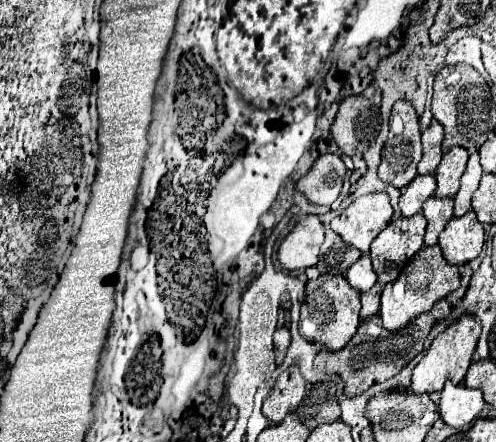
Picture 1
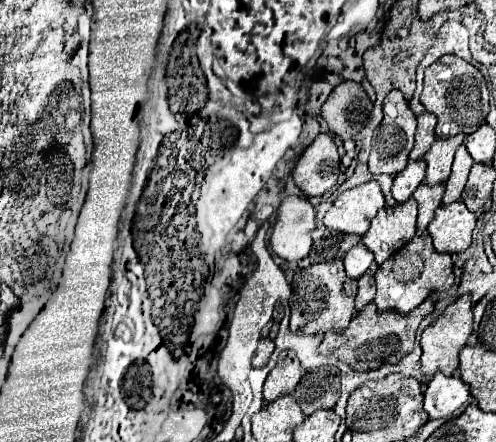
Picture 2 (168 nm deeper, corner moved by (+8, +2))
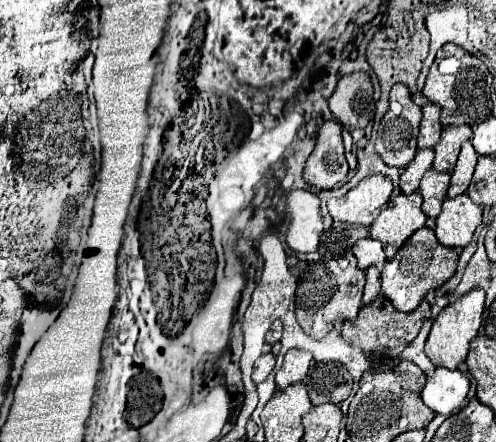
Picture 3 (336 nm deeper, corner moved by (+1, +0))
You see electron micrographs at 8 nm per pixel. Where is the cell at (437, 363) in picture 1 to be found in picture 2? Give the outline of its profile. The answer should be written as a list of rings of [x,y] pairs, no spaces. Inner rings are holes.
[[[460,296],[456,302],[452,302],[444,314],[430,324],[424,332],[422,332],[422,358],[420,358],[420,372],[426,378],[432,378],[436,372],[444,372],[446,376],[452,376],[454,370],[458,368],[458,352],[460,348],[466,346],[468,336],[472,334],[472,304],[470,304],[470,296]]]

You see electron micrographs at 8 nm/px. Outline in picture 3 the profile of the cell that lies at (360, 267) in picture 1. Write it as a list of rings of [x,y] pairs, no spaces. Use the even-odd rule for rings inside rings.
[[[365,238],[355,242],[353,246],[353,254],[357,256],[357,264],[359,268],[369,268],[369,266],[377,266],[381,268],[385,264],[385,252],[383,252],[383,244],[379,240],[373,238]]]

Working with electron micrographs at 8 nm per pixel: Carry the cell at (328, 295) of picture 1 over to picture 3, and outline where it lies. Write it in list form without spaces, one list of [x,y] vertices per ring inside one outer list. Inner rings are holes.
[[[345,252],[343,256],[309,264],[303,276],[299,278],[297,296],[295,296],[299,326],[307,336],[319,340],[333,330],[335,322],[339,320],[353,322],[361,308],[363,288],[365,288],[365,270],[357,268],[357,260],[353,252]]]

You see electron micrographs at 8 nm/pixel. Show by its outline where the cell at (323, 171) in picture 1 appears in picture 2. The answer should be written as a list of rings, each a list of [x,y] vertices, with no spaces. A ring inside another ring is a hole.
[[[320,134],[300,156],[294,168],[294,182],[306,198],[320,198],[340,176],[340,156],[336,152],[334,138]]]

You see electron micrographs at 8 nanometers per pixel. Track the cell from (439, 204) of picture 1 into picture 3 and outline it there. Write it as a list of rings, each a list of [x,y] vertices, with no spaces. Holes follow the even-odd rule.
[[[433,168],[427,170],[425,176],[421,178],[419,192],[423,196],[423,212],[429,218],[437,218],[437,214],[441,212],[441,202],[447,196],[449,180],[451,176],[447,172],[435,172]]]

